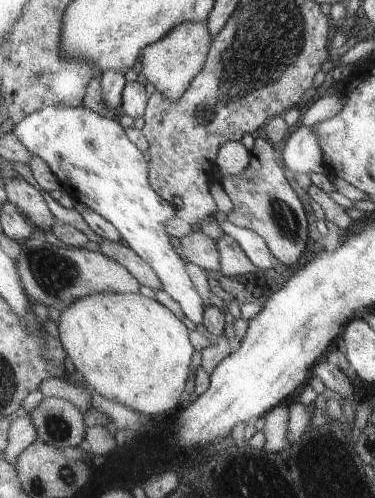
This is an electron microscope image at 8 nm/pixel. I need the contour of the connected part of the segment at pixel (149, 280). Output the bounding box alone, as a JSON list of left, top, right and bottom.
[47,194,165,290]

